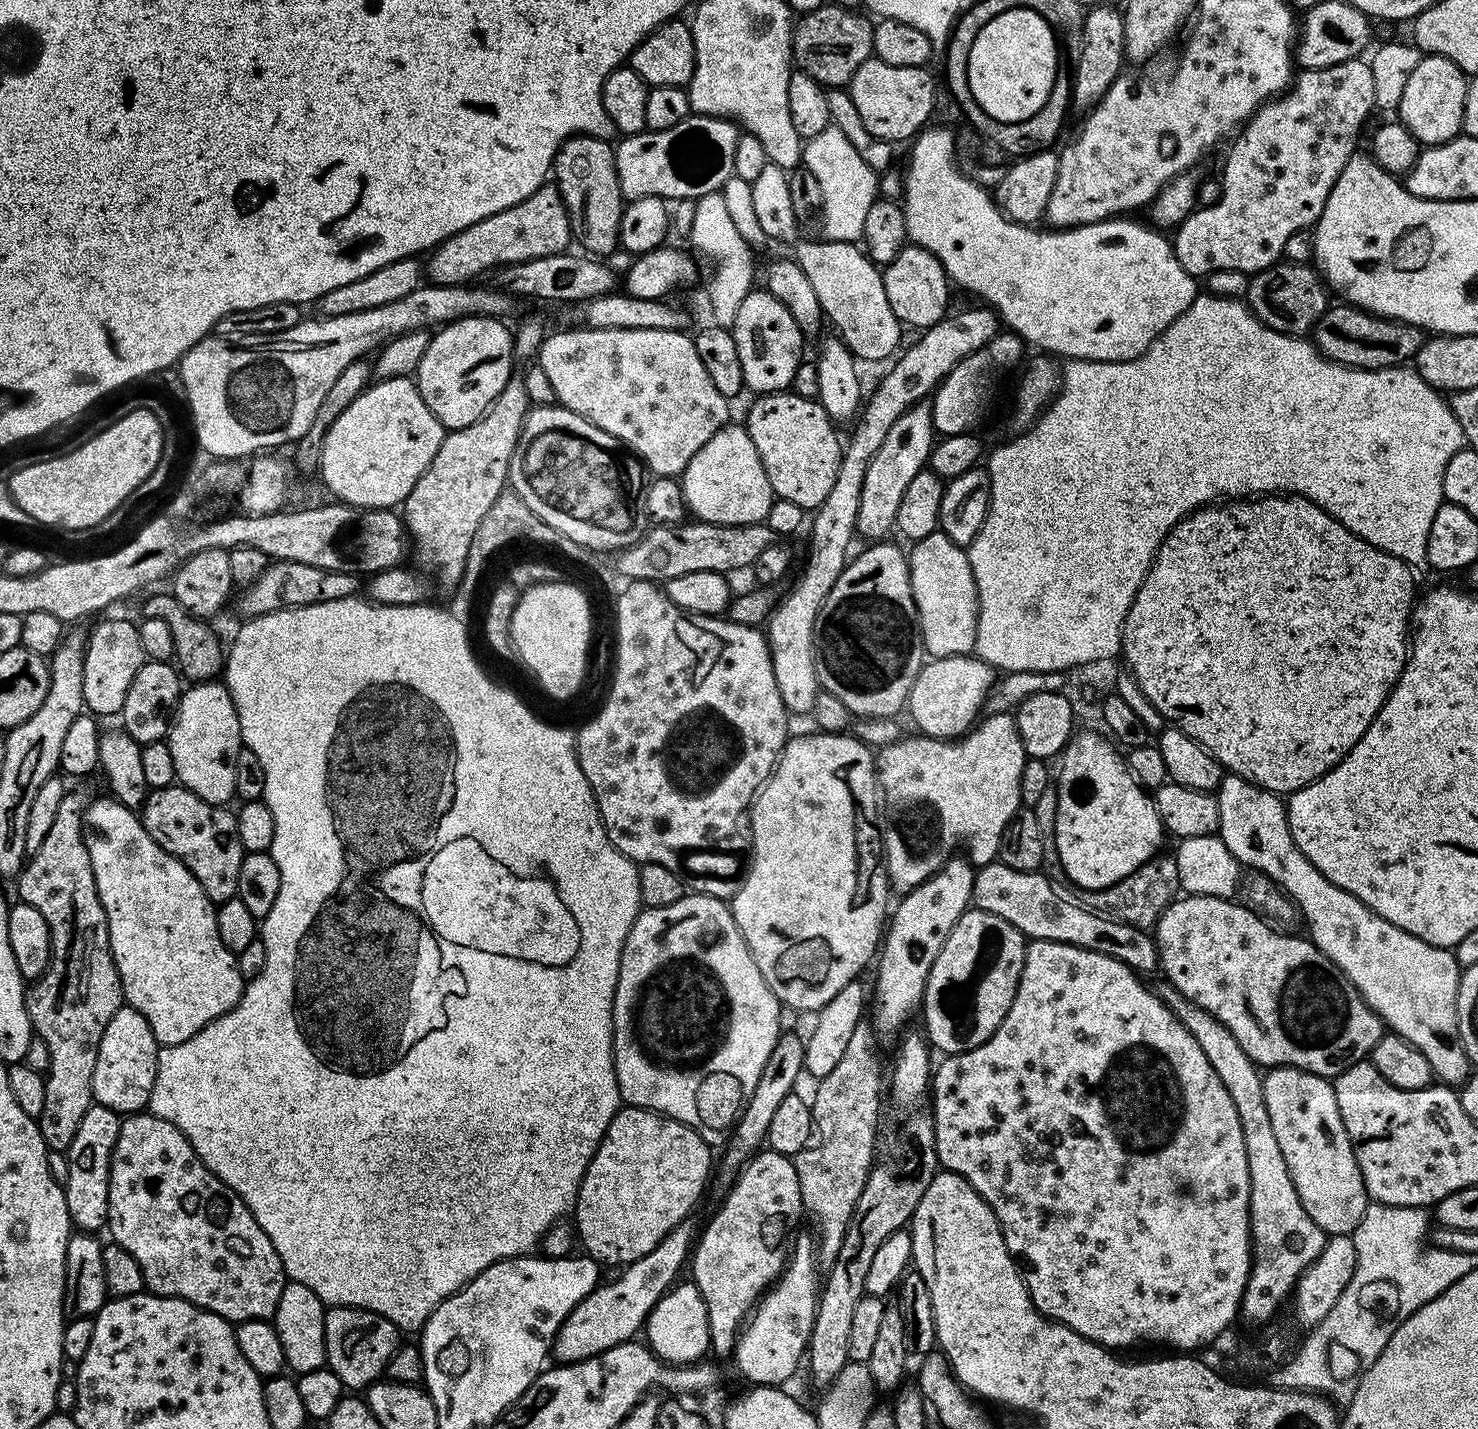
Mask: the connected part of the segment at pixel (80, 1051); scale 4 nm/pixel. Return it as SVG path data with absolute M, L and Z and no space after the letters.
M65 793L61 805L58 806L57 817L50 826L50 834L46 834L42 846L38 846L38 850L27 857L18 877L19 899L34 906L34 910L38 910L42 918L46 918L46 926L50 926L50 966L44 971L44 975L25 991L24 1005L32 1023L33 1033L40 1036L46 1046L50 1046L50 1066L46 1073L46 1110L42 1110L38 1117L40 1133L50 1150L62 1153L67 1153L70 1142L74 1142L74 1134L78 1134L82 1114L86 1114L86 1110L94 1103L94 1062L98 1062L98 1046L102 1042L102 1034L106 1034L106 1022L110 1022L110 1018L114 1018L114 1014L118 1014L118 1010L126 1004L124 988L120 984L120 975L110 950L108 919L98 898L89 850L84 844L83 814L87 805L88 798L82 793Z

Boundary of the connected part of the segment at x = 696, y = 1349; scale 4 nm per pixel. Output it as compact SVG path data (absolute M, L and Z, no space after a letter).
M694 1282L677 1283L658 1301L648 1315L646 1333L647 1347L665 1364L687 1366L705 1359L710 1352L710 1326L706 1314L706 1302Z

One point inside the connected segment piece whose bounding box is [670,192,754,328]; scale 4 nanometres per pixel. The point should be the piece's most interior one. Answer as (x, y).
(713, 232)

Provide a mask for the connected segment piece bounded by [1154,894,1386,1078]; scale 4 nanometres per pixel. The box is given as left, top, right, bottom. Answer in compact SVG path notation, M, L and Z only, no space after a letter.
M1191 894L1185 895L1183 898L1173 900L1172 904L1157 918L1154 925L1154 939L1160 959L1159 971L1161 973L1164 971L1163 979L1176 988L1178 994L1185 996L1191 1004L1196 1004L1202 1010L1206 1010L1218 1022L1222 1022L1222 1026L1226 1026L1226 1030L1230 1030L1230 1034L1234 1034L1234 1038L1238 1038L1238 1046L1242 1046L1242 1050L1246 1050L1248 1057L1257 1066L1263 1066L1268 1070L1301 1068L1303 1072L1309 1072L1315 1076L1335 1078L1342 1075L1350 1066L1367 1061L1371 1057L1374 1046L1379 1042L1380 1037L1385 1035L1384 1021L1380 1019L1380 1015L1373 1008L1368 1006L1368 1003L1362 998L1362 994L1346 978L1343 970L1334 966L1334 962L1330 962L1330 958L1326 958L1326 954L1322 954L1322 950L1318 950L1318 946L1313 944L1311 939L1305 938L1303 935L1300 937L1300 934L1285 934L1275 931L1251 908L1245 908L1243 904L1232 898L1193 896Z

